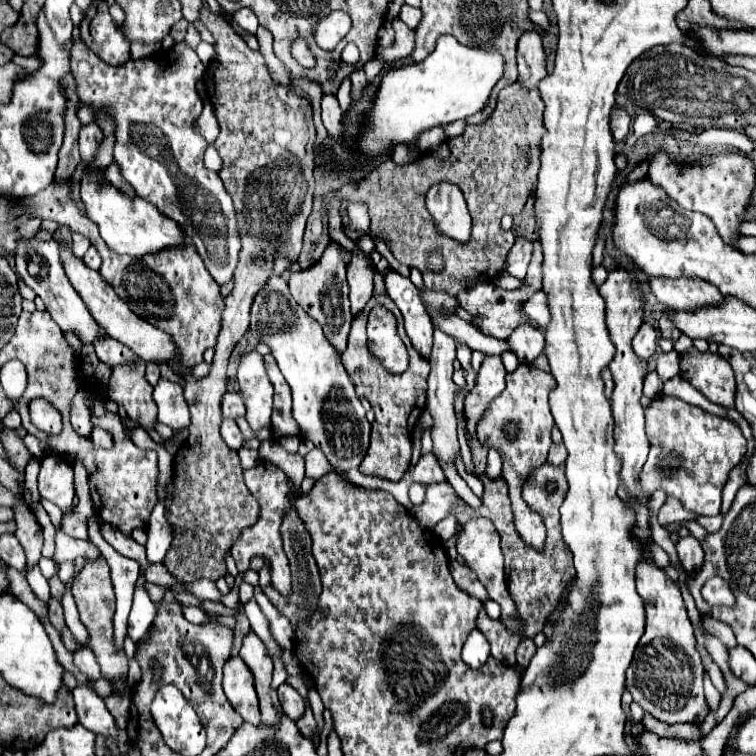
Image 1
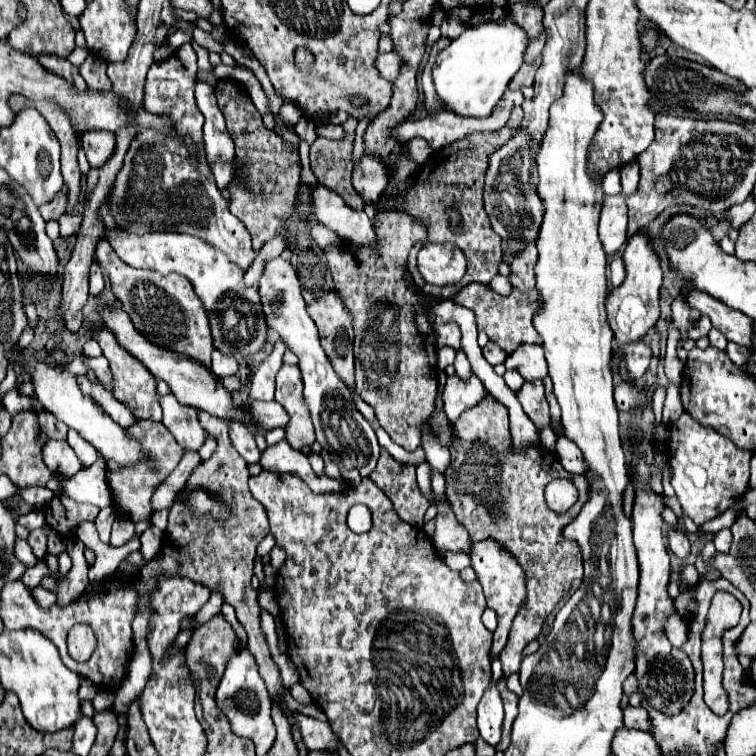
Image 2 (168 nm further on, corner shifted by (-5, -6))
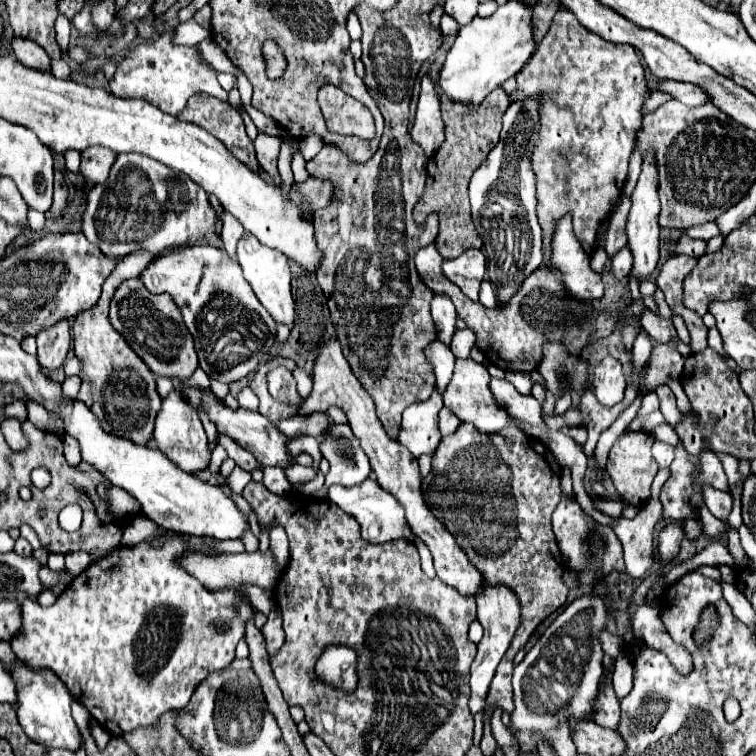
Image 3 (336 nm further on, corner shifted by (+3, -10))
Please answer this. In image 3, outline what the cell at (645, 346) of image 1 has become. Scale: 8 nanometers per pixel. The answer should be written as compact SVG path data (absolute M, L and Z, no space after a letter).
M607 355L593 371L593 393L599 399L601 405L615 405L623 399L625 387L627 387L627 379L623 373L623 365L621 361L617 361L615 357Z

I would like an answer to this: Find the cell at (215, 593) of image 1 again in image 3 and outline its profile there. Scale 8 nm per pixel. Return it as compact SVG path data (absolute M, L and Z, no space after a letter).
M165 539L165 541L155 541L153 545L149 541L143 541L135 547L121 547L117 551L111 551L109 555L105 555L103 559L95 561L93 565L89 565L75 581L73 585L69 583L67 589L57 597L57 601L51 607L41 607L37 601L25 599L21 603L21 629L17 635L13 635L11 639L11 649L19 659L25 659L27 663L31 663L31 667L39 667L39 669L51 669L71 691L71 695L81 701L91 717L95 721L99 721L99 725L103 725L107 731L111 731L113 735L123 735L127 731L133 731L135 727L151 727L159 721L159 717L165 711L171 709L181 709L189 703L195 687L211 673L217 669L227 667L233 659L235 659L235 645L237 641L243 637L243 623L253 615L253 605L249 603L249 599L243 593L243 587L229 587L217 593L207 591L195 577L191 577L183 567L179 567L175 563L175 557L179 557L181 553L185 553L189 547L179 541L179 539Z

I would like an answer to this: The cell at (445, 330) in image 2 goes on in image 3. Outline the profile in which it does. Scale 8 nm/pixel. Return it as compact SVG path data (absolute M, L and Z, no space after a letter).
M435 295L435 299L431 301L431 315L437 327L437 339L449 345L455 333L455 321L457 321L457 313L451 299L443 295Z

